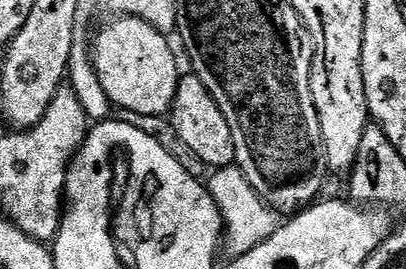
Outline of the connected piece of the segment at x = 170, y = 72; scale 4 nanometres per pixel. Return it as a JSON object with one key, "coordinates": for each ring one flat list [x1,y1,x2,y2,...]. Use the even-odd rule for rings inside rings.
{"coordinates":[[116,17,111,21,113,23,106,24,100,32,95,32,92,43,92,64,96,66,102,89,106,89,106,97,112,100,117,108,125,107,136,115,167,116,171,112,172,102,182,78,182,71,176,68,176,55,168,44,169,36,141,19]]}

